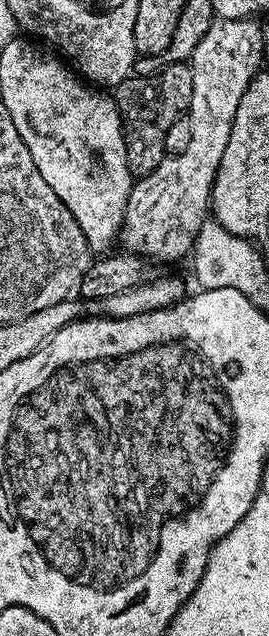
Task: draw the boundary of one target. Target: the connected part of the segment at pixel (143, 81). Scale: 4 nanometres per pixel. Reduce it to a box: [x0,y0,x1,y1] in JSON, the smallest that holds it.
[114,62,192,177]

